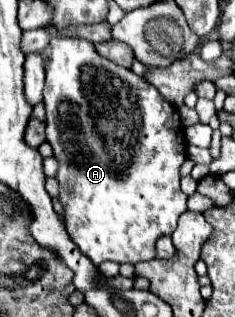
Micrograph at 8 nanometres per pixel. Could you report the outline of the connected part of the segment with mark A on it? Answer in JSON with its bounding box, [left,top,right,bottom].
[24,37,188,265]

